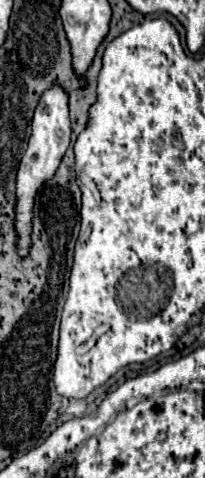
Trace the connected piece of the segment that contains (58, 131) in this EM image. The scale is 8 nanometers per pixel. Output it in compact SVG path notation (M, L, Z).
M52 85L40 95L40 101L34 111L32 119L32 133L28 139L28 149L20 161L18 167L18 179L16 179L16 233L18 233L18 251L20 255L28 255L30 247L30 225L32 225L32 203L42 187L44 181L54 177L56 167L62 161L62 155L66 153L70 145L70 111L68 111L68 93L60 85Z

